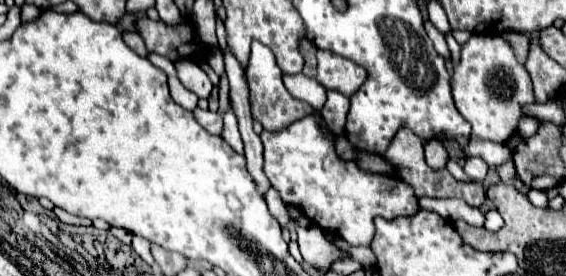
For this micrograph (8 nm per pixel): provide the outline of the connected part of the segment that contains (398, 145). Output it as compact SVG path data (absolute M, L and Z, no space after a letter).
M400 128L400 132L396 132L396 136L392 138L388 150L384 152L384 158L394 164L396 174L400 180L404 180L406 184L412 184L414 194L416 196L430 196L430 198L462 198L468 206L480 206L486 198L484 188L480 182L460 182L454 180L454 176L448 170L432 170L422 154L422 140L410 130L410 128Z

